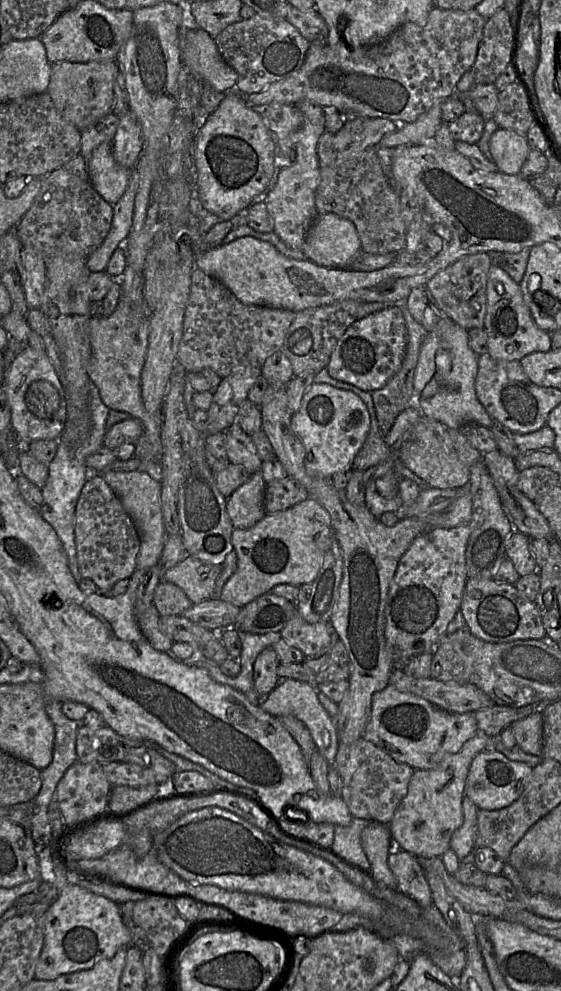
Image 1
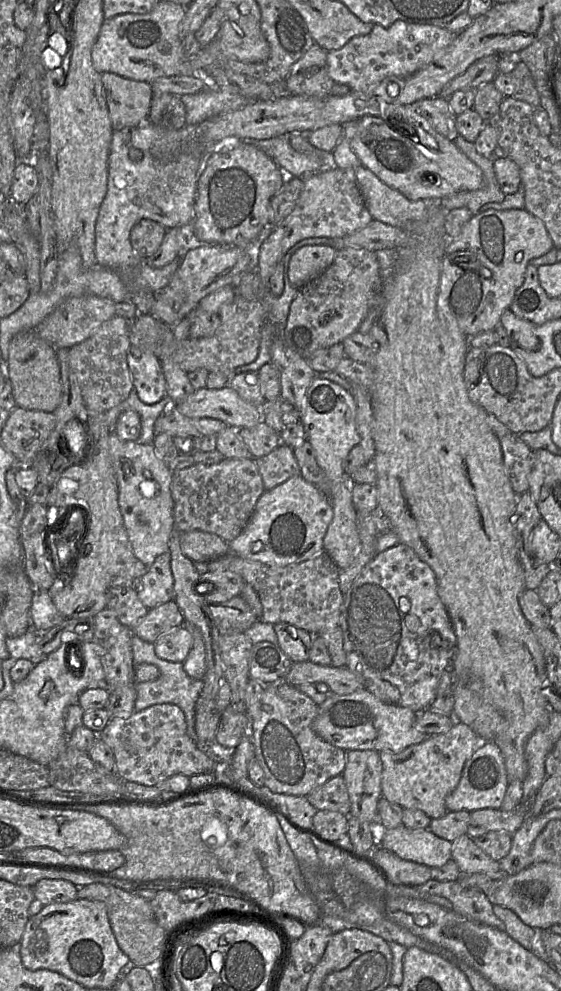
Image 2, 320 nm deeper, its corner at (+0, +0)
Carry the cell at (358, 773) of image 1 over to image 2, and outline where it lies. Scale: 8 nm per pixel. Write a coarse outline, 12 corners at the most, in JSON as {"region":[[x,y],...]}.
{"region":[[342,775],[306,796],[317,810],[349,815]]}

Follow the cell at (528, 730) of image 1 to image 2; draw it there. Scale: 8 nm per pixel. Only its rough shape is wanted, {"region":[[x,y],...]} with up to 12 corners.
{"region":[[455,721],[379,752],[382,797],[430,819],[481,742]]}

